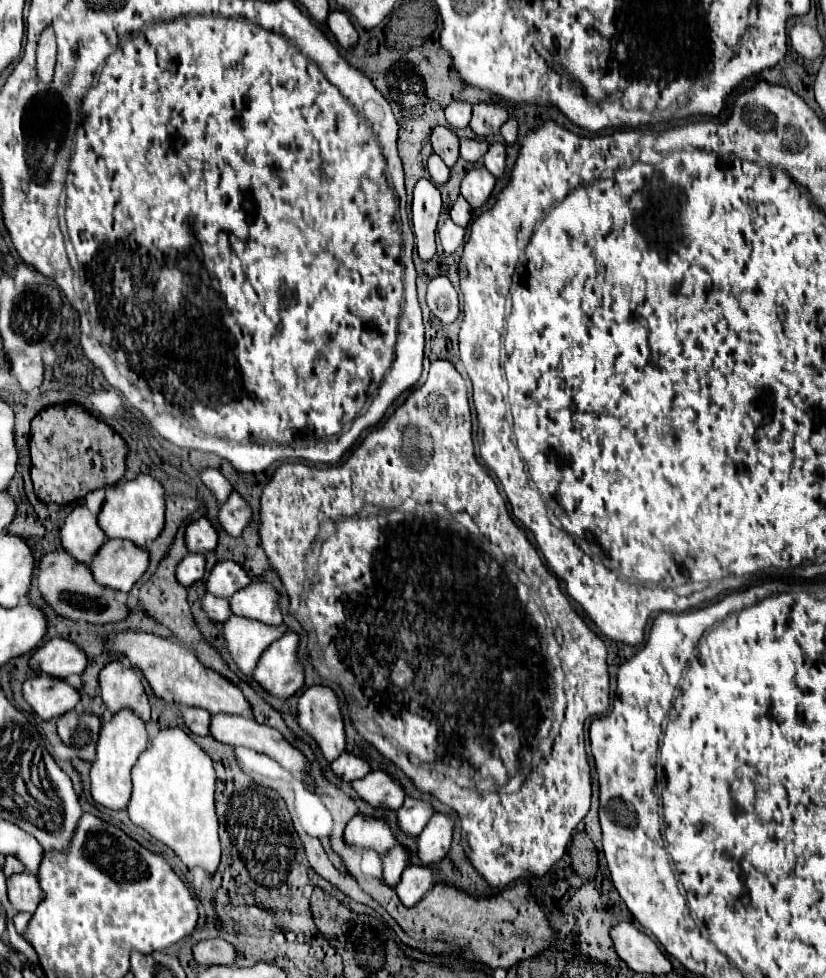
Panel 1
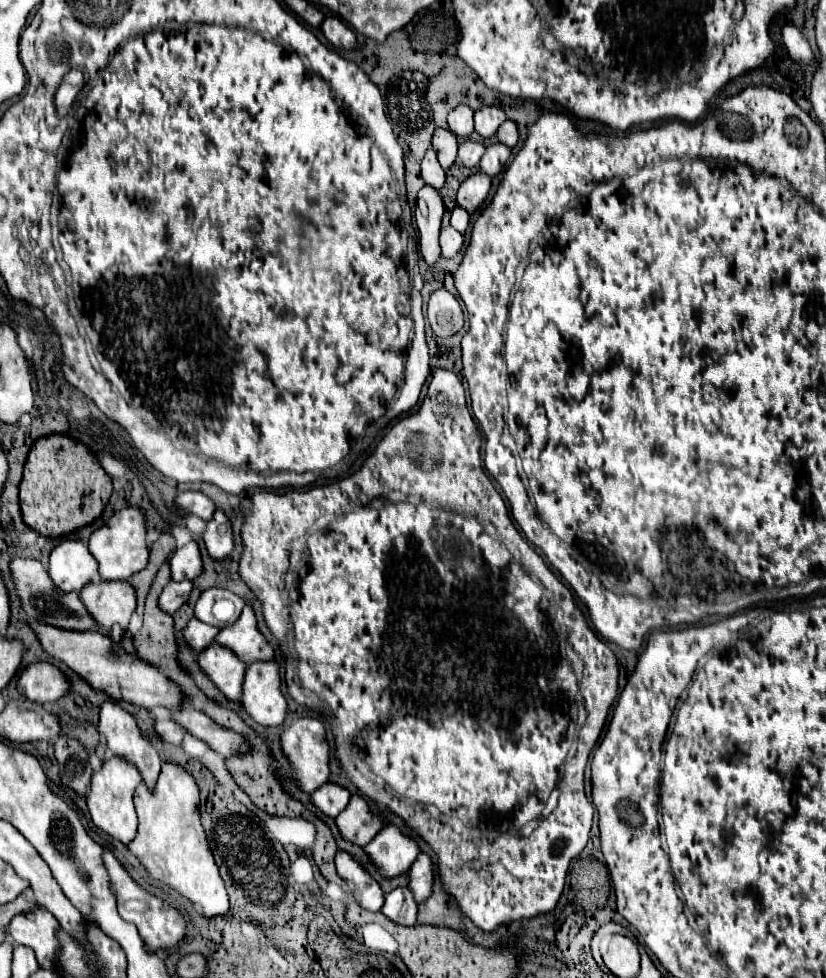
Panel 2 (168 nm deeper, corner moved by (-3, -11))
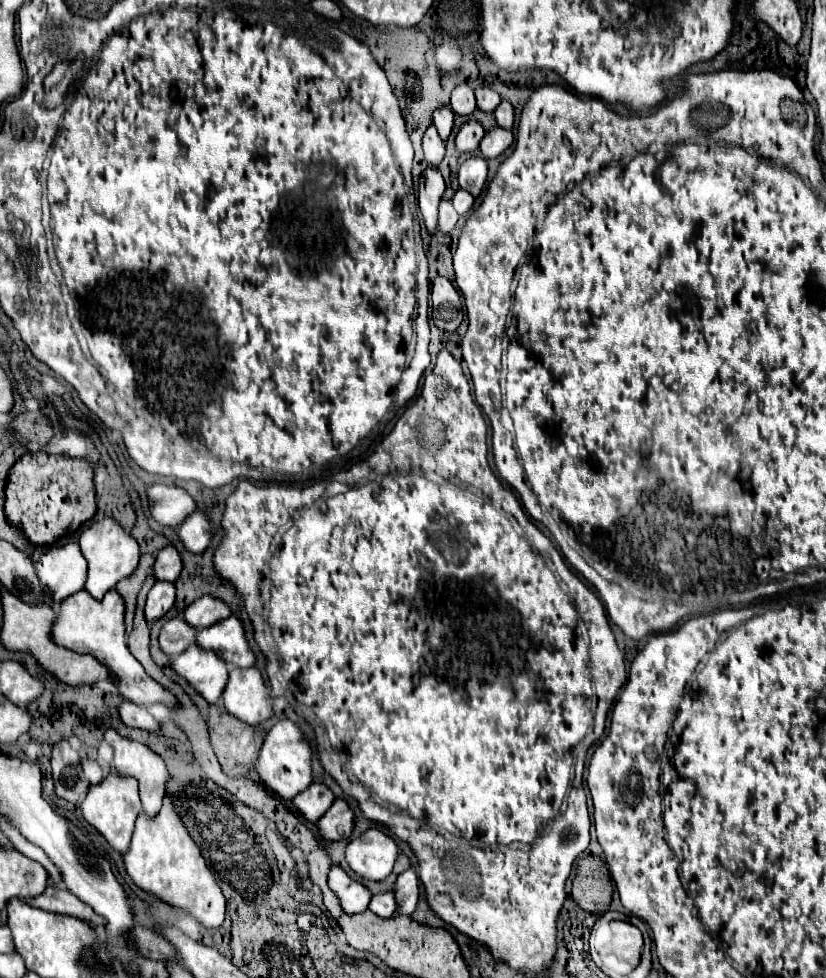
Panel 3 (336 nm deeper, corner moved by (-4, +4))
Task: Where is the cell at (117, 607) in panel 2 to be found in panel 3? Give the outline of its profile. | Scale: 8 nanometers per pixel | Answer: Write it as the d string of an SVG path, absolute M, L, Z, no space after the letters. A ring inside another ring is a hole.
M82 588L72 596L68 596L58 606L58 620L54 624L52 638L56 638L56 644L64 648L72 648L74 652L80 652L80 654L92 654L102 664L106 664L116 676L114 684L118 686L120 694L130 702L140 706L164 704L166 708L180 708L180 700L168 688L164 688L154 678L150 678L146 670L140 666L140 662L128 650L124 614L126 614L126 604L124 604L124 598L116 592L116 588L112 588L102 600L92 598L88 590Z

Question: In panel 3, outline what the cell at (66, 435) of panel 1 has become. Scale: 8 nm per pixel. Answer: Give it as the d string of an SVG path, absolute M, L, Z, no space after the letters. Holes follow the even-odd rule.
M46 450L26 452L10 470L4 510L8 522L20 526L30 542L52 544L96 514L94 468L86 458L48 454Z

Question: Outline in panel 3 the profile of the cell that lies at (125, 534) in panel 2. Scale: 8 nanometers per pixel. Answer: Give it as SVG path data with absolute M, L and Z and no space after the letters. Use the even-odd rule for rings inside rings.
M102 518L102 520L94 522L90 528L86 528L82 532L78 544L80 544L80 550L84 552L84 556L88 560L88 580L86 580L84 588L98 600L110 588L114 588L118 580L132 574L138 566L138 560L140 560L140 546L136 542L136 538L130 536L122 528L122 524L114 518Z

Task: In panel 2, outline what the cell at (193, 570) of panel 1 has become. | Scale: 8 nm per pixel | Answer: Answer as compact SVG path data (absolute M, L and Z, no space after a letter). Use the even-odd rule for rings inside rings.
M171 581L171 583L167 583L167 587L159 595L159 609L173 615L187 601L189 593L191 593L191 581L181 581L181 583Z

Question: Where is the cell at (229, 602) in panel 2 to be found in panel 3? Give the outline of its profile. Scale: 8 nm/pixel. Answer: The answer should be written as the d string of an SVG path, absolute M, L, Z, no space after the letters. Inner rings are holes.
M200 596L184 610L184 620L192 624L196 630L206 628L218 620L224 620L232 614L230 604L224 600L218 600L216 596Z

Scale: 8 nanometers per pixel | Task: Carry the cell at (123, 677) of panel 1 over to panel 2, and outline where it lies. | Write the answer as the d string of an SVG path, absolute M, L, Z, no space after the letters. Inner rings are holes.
M107 701L103 707L101 707L101 713L99 713L99 731L101 735L105 737L107 741L107 747L111 749L111 753L115 757L121 757L125 761L129 761L131 765L135 765L135 769L139 771L141 775L141 781L147 785L147 789L153 789L155 783L157 783L157 777L159 777L159 771L161 771L161 757L157 755L157 751L153 749L153 745L141 735L139 727L137 727L137 721L127 713L123 711L117 703L113 701Z

